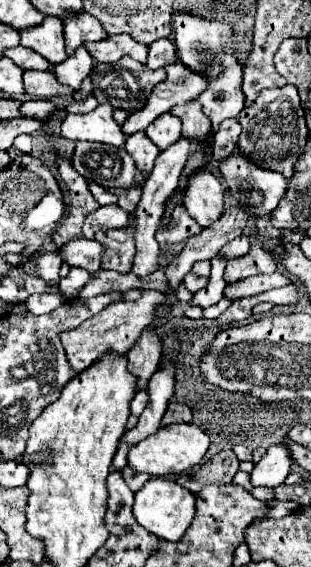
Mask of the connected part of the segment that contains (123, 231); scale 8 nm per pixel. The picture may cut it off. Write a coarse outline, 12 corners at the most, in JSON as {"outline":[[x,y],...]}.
{"outline":[[135,213],[127,227],[95,233],[109,247],[103,269],[131,271]]}

